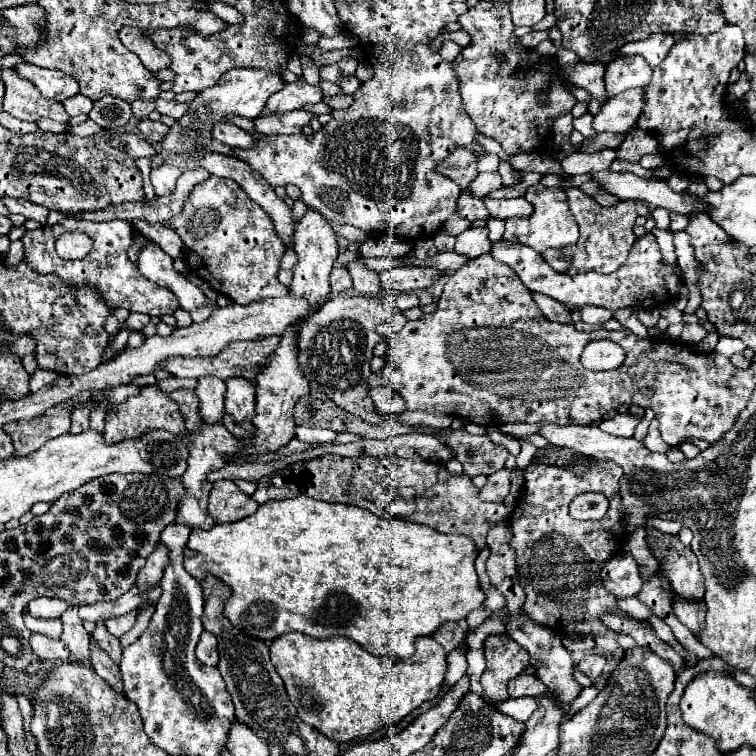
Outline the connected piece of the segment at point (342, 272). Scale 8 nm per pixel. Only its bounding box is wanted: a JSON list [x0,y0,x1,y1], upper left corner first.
[330,266,352,292]

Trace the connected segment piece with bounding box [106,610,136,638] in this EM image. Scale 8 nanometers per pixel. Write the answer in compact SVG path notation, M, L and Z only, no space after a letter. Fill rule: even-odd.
M130 610L130 612L126 612L124 616L106 620L106 628L108 628L108 632L110 632L112 636L116 636L116 638L124 636L124 634L132 628L132 624L134 624L134 616L136 616L136 610Z

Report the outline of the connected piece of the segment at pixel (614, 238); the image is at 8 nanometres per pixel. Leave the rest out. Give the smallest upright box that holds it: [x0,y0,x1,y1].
[542,188,638,274]

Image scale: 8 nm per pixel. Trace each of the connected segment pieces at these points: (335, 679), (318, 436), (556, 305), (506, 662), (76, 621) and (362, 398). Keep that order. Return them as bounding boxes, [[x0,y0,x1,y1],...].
[[270,632,448,742],[296,426,336,442],[532,292,570,324],[480,634,528,704],[60,604,90,664],[296,296,408,424]]

